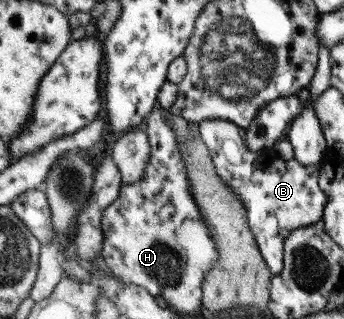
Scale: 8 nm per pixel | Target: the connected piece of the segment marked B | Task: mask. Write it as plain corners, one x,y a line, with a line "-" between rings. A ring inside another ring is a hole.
208,119
197,124
200,138
207,146
207,151
214,166
215,173
226,183
237,199
246,209
246,220
255,243
268,267
269,273
276,276
282,270
282,245
286,235
291,230
311,225
320,221
326,204
326,195
317,183
319,165
299,166
293,159
283,161
272,149
258,152
247,151
246,143
241,135
241,129
234,123
222,119

